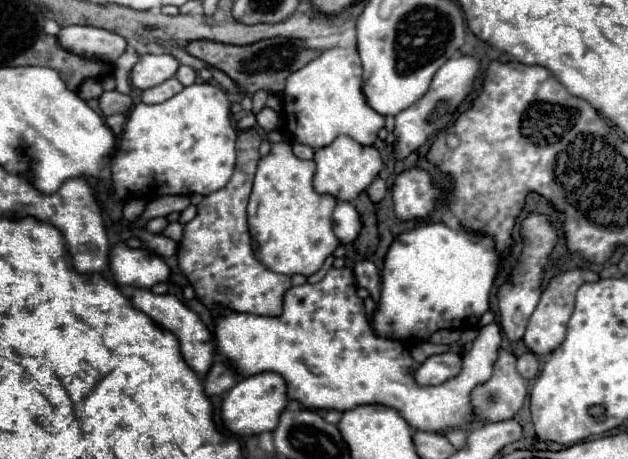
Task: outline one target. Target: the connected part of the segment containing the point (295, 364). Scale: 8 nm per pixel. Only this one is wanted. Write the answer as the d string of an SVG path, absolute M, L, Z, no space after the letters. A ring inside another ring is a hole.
M330 268L324 280L318 284L292 286L284 296L284 312L278 318L236 314L226 310L220 312L216 322L218 352L222 352L236 366L240 376L278 372L288 384L288 396L302 402L306 408L346 412L362 404L382 404L398 410L414 430L444 432L450 428L462 428L464 424L476 426L478 422L472 422L472 406L468 406L468 394L472 394L472 386L478 386L492 376L492 366L498 358L498 348L502 342L500 326L492 322L478 330L474 346L468 354L464 354L464 366L456 378L440 386L420 386L414 380L416 364L410 356L410 350L402 342L386 340L372 332L366 316L362 314L362 300L356 296L356 288L350 288L350 284L356 284L352 270Z

